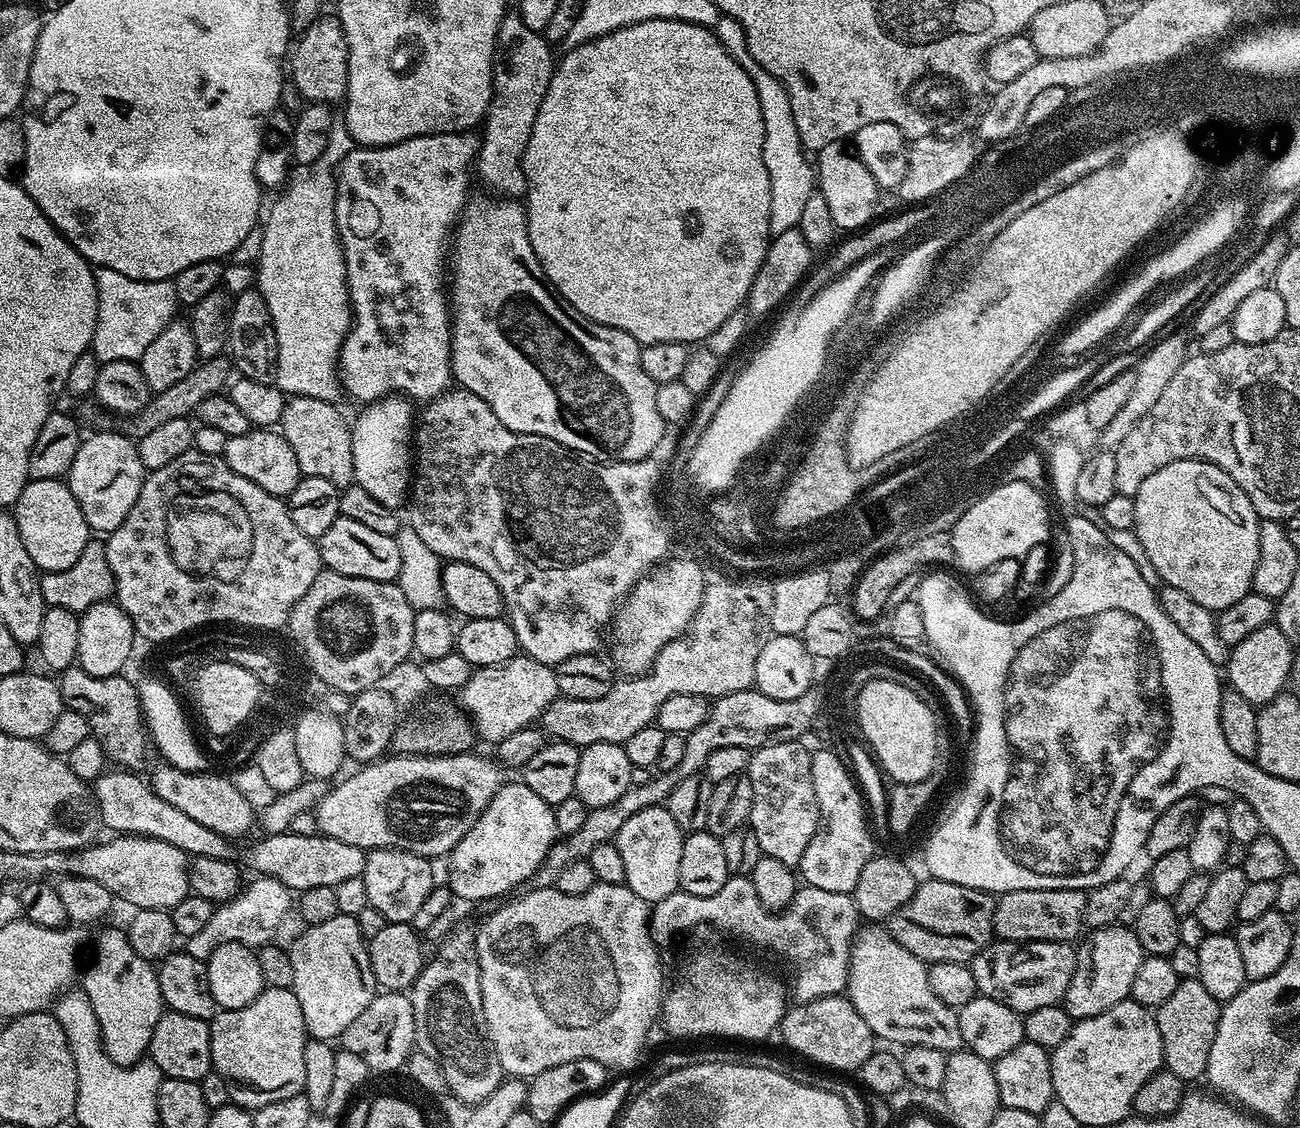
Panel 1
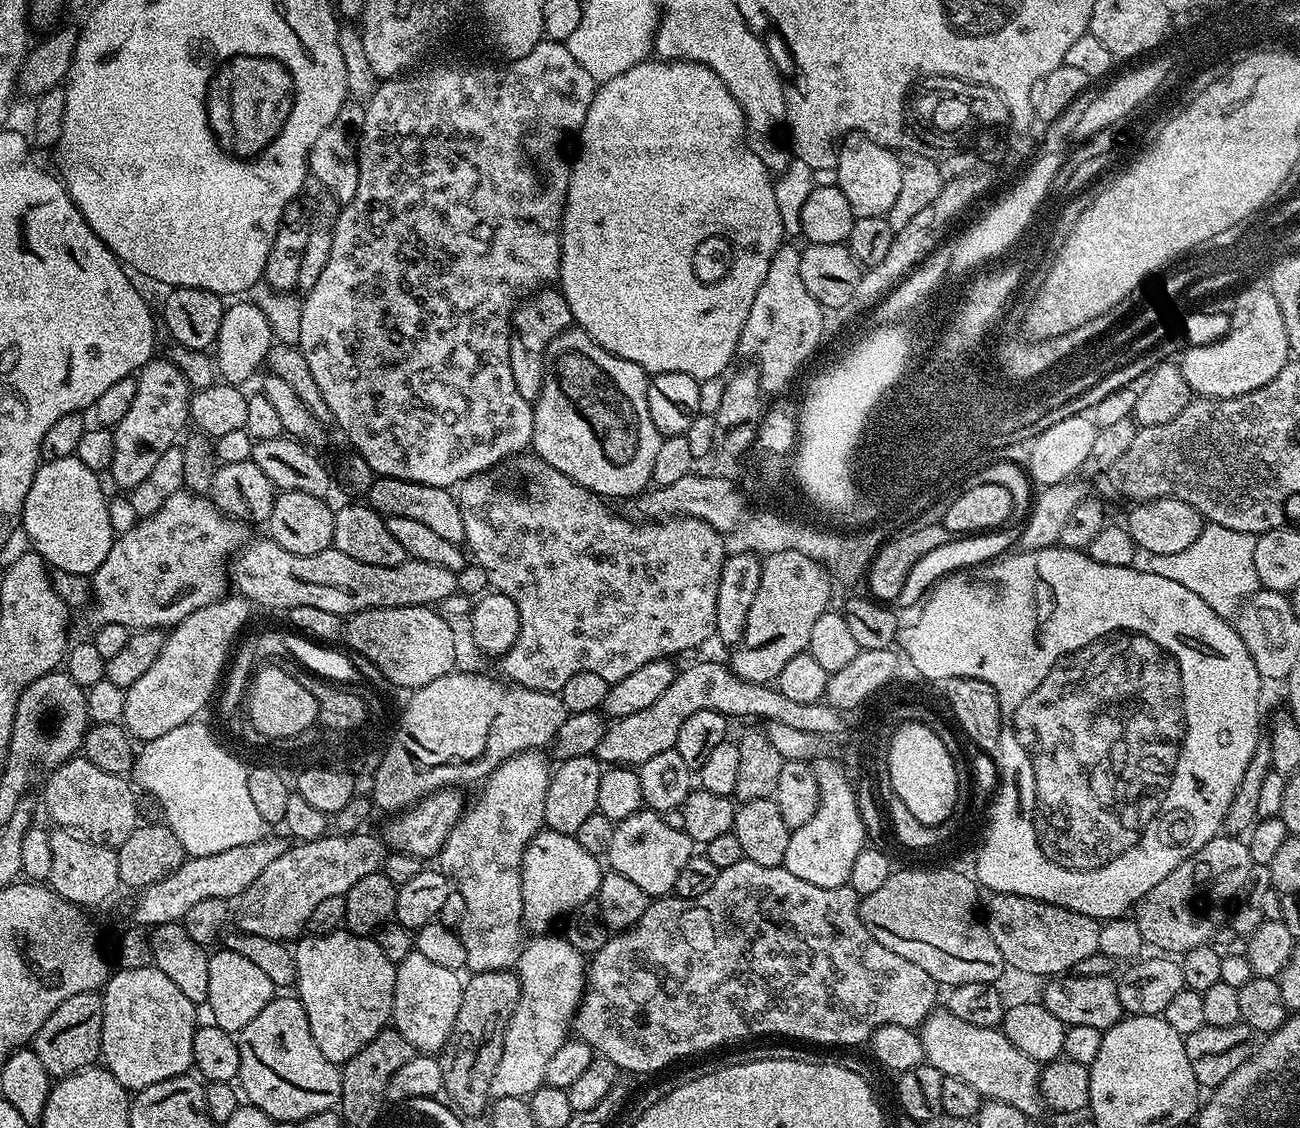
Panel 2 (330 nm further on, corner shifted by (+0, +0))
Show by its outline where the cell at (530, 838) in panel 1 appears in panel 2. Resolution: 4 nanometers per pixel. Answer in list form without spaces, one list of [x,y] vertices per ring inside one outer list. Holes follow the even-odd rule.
[[[541,830],[532,839],[532,843],[526,846],[520,873],[522,874],[522,902],[524,903],[524,918],[526,928],[532,934],[544,934],[549,931],[548,924],[556,919],[567,917],[578,906],[582,906],[588,900],[595,897],[600,888],[600,877],[602,875],[602,864],[597,857],[592,856],[582,846],[578,846],[575,836],[563,836],[561,832]]]

